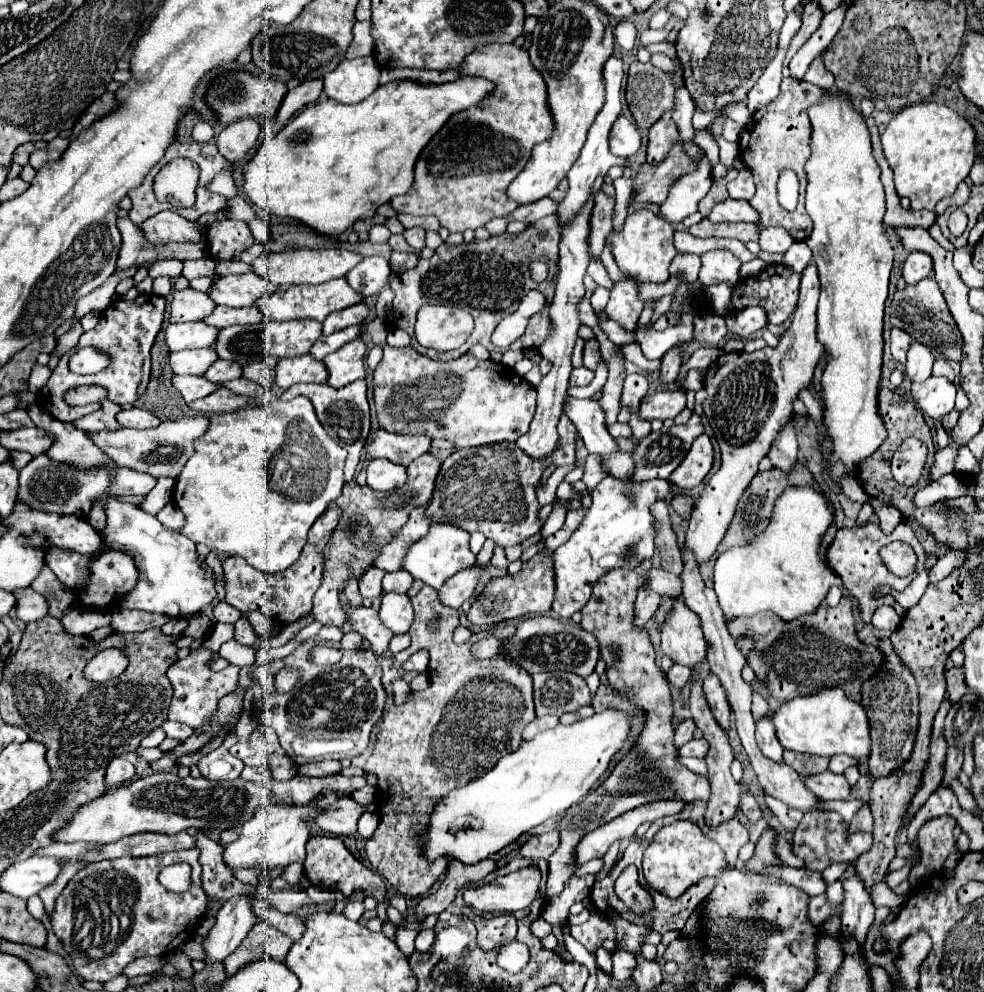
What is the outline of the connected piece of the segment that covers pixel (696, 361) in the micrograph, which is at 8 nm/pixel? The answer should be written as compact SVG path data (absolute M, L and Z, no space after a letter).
M700 347L682 364L677 379L684 381L690 369L708 369L710 364L720 356L721 350L718 347Z

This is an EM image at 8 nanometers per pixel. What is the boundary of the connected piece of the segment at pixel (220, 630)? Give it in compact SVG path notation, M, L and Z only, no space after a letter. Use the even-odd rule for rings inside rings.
M216 624L210 636L202 642L200 648L192 650L184 660L174 662L166 676L174 688L174 696L168 708L168 720L188 724L190 728L200 728L204 724L212 722L212 716L218 712L218 702L224 698L228 692L232 692L238 684L238 668L226 668L220 672L212 672L208 668L208 660L220 650L220 646L228 640L234 638L234 626L232 624Z

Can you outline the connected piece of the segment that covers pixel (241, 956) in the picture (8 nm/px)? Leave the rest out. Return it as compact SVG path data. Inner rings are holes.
M259 921L250 930L250 934L242 940L242 944L226 958L226 974L230 976L236 970L240 970L244 964L260 960L264 956L286 960L290 946L292 940L286 934L282 934L266 921Z

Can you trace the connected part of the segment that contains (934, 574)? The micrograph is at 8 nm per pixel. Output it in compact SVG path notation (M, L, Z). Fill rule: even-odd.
M950 552L950 554L944 554L938 558L938 562L930 568L928 577L930 583L937 583L940 580L944 580L956 566L962 564L962 558L958 558L958 552Z

